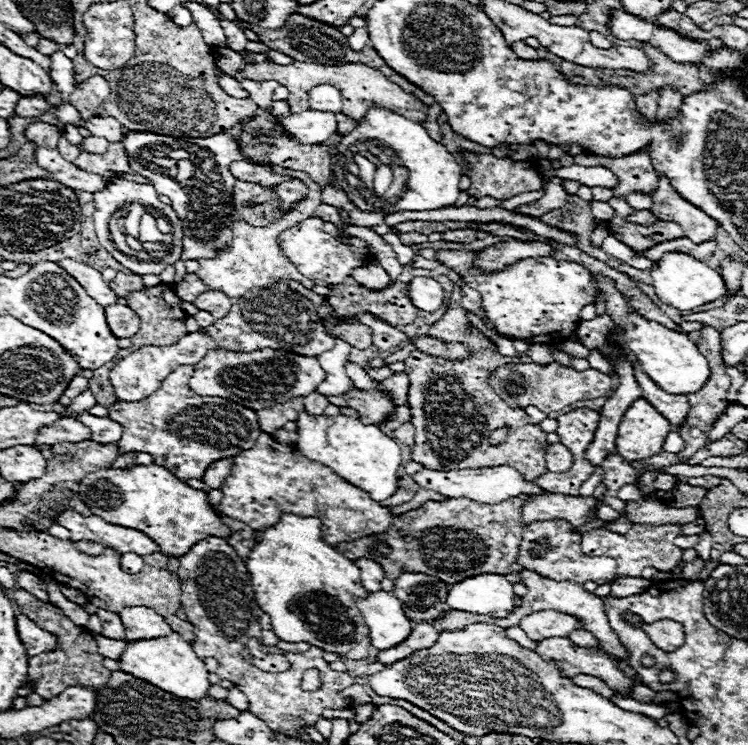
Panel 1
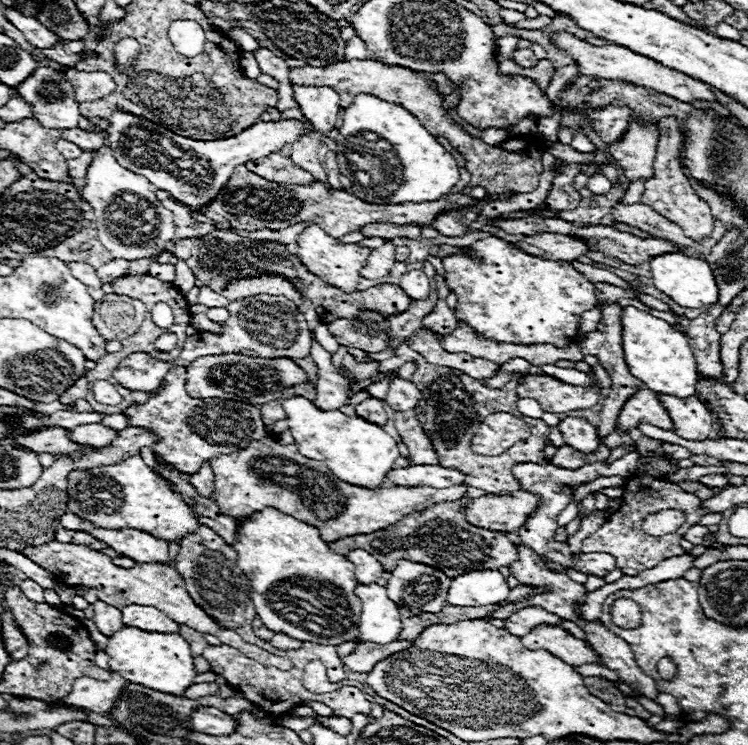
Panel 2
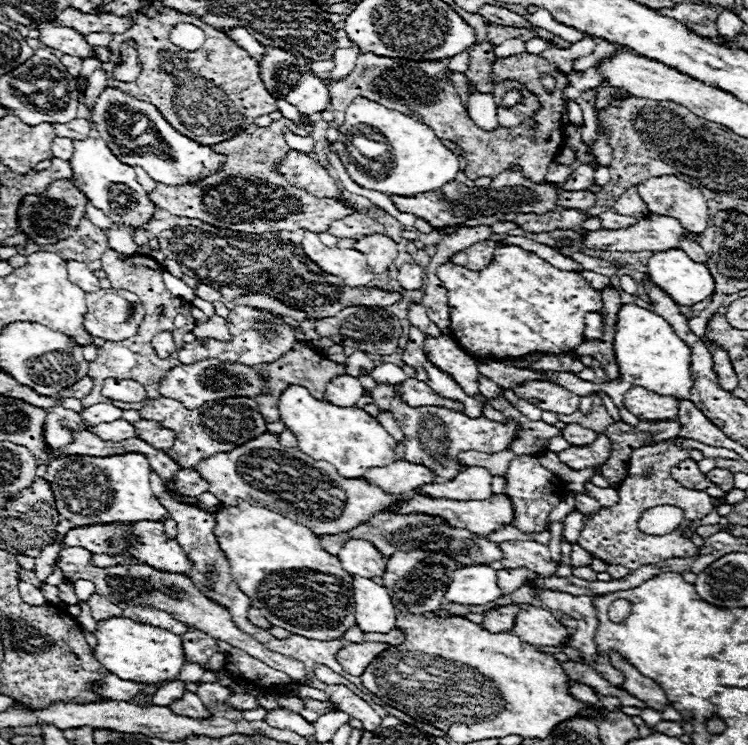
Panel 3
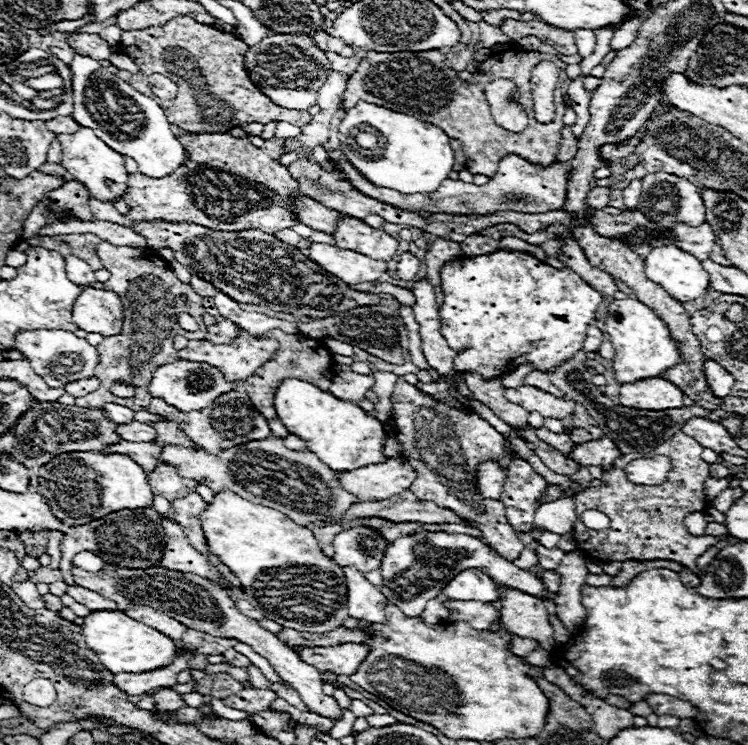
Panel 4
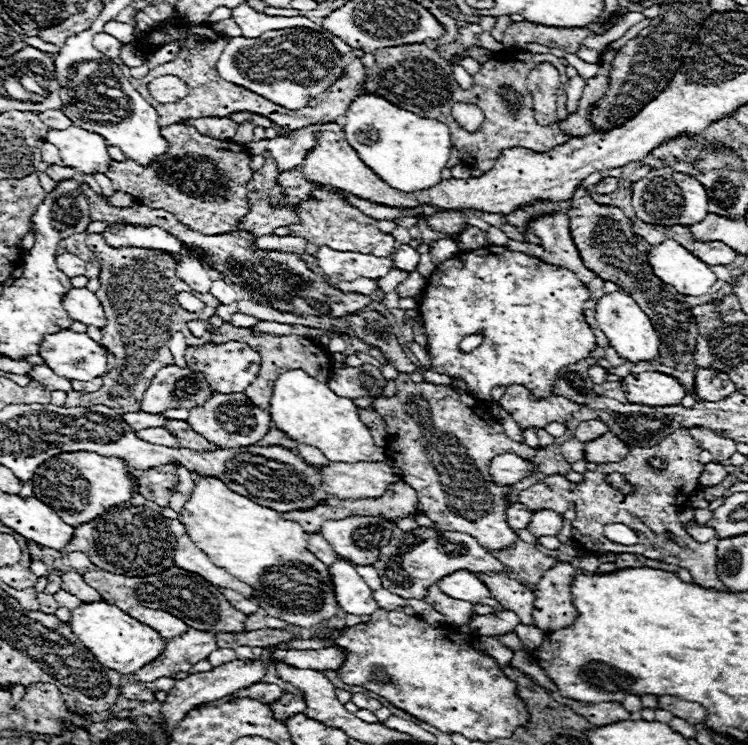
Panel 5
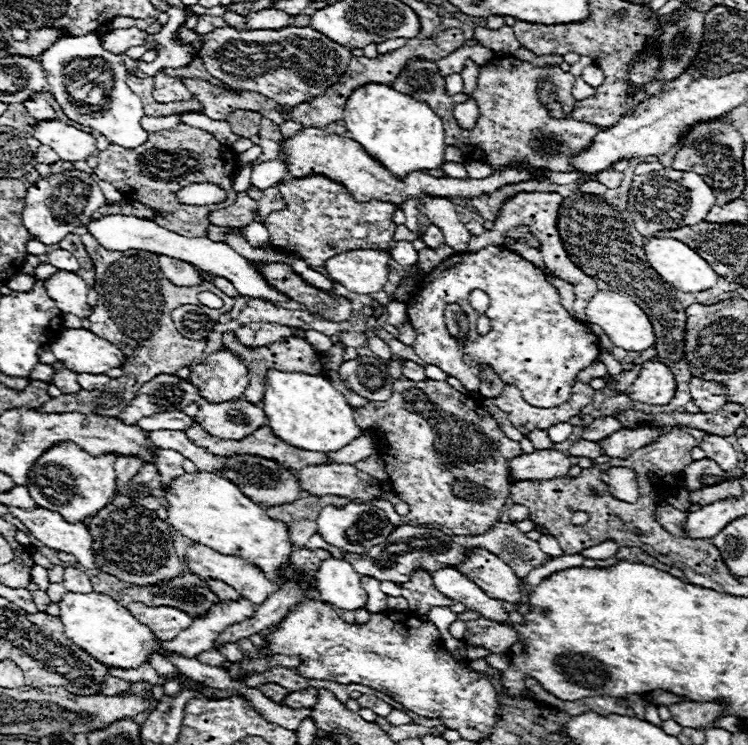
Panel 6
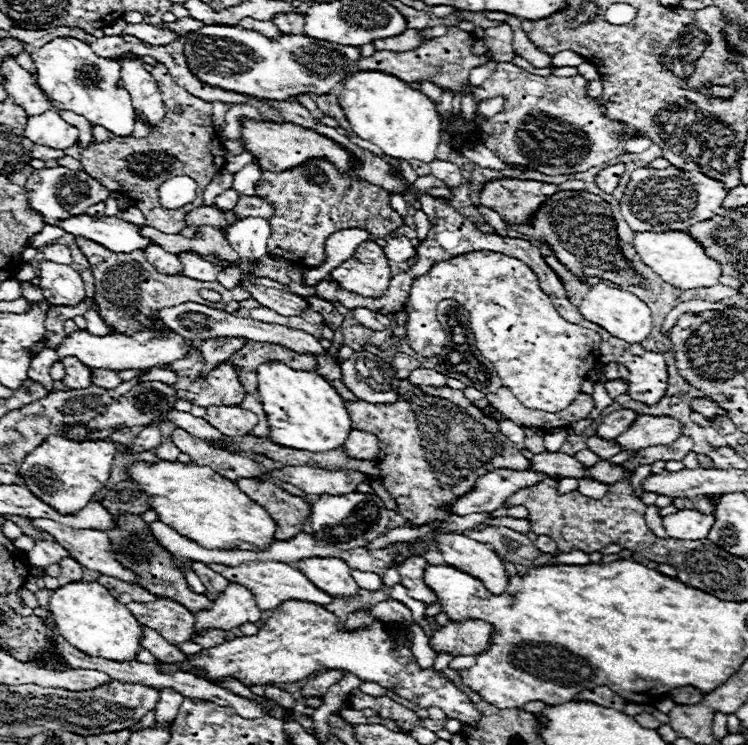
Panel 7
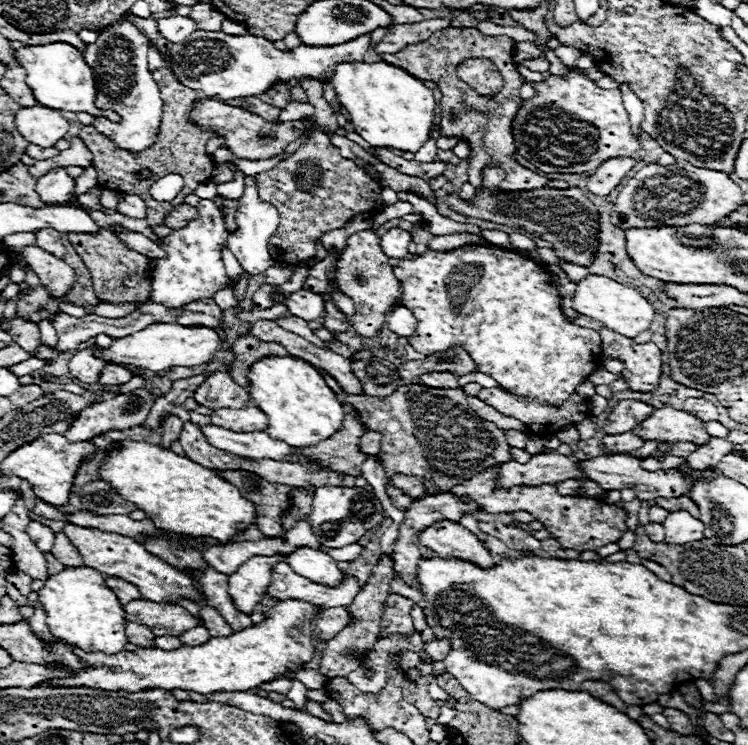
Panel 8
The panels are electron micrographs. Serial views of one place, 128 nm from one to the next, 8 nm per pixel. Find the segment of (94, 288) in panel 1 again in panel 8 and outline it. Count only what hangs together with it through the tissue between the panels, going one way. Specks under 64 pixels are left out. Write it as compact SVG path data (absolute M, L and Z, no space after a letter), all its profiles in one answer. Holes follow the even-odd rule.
M44 228L44 230L38 230L36 232L36 238L38 238L38 246L52 252L54 256L60 256L64 258L66 256L66 248L62 244L62 234L60 232L54 232L52 228Z

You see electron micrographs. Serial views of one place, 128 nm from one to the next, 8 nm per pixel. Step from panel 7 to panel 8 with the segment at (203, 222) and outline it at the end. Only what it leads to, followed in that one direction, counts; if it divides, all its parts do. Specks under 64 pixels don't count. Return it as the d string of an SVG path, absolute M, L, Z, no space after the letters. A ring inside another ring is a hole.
M180 204L180 206L174 208L172 216L166 218L166 220L168 220L166 226L170 226L170 228L184 228L184 224L186 224L188 220L194 220L196 216L198 216L198 212L196 212L194 206L190 206L190 204Z

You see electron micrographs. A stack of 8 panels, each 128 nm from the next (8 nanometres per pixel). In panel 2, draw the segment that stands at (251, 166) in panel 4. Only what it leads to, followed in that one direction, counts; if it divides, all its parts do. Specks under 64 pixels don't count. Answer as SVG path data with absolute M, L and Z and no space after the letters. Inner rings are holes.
M238 166L234 176L228 180L224 190L218 194L218 198L204 208L204 216L222 222L228 220L236 232L248 230L280 230L296 222L312 222L318 224L324 232L328 232L334 238L342 238L344 234L356 232L364 224L374 224L374 222L392 222L392 224L432 224L440 212L452 212L460 208L476 206L476 200L466 196L466 194L448 194L442 200L436 202L424 202L424 204L368 204L358 200L356 196L336 190L328 192L324 184L308 184L308 186L294 186L294 184L278 184L278 182L268 182L252 172L248 172L244 166Z

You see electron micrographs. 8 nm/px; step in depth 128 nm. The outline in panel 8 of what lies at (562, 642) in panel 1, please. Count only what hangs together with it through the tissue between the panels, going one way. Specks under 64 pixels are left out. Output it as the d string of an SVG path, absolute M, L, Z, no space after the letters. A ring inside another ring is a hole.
M438 522L422 530L418 540L422 546L428 546L438 556L456 556L460 560L472 560L474 564L480 564L480 568L496 566L494 558L484 548L484 544L458 522Z

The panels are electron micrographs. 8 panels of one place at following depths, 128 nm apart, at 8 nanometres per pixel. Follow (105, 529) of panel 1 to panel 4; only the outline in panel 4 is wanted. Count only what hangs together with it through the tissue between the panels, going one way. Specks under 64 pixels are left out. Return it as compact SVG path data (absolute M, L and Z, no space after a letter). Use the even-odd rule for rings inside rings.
M162 518L162 528L164 528L164 534L168 536L168 542L164 546L164 556L160 558L160 566L214 580L216 568L210 562L206 562L206 558L198 550L190 546L182 528L166 518Z

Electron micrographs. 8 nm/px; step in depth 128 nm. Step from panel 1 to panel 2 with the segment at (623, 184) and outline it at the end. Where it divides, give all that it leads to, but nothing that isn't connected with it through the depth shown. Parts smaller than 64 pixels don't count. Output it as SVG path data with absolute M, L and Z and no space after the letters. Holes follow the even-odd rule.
M632 120L628 126L626 136L608 148L608 154L622 166L624 176L630 182L640 178L648 180L654 172L654 158L656 158L656 144L658 144L658 128L644 126L640 120ZM556 142L552 148L550 148L550 154L568 162L568 164L584 164L584 162L592 162L594 160L594 154L588 152L588 154L582 154L582 152L576 152L572 146L564 146L560 142Z

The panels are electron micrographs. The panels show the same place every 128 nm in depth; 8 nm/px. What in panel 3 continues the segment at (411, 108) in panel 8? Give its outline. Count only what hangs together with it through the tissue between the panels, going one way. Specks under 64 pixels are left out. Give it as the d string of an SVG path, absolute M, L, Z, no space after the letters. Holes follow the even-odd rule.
M358 96L348 108L346 108L346 118L344 124L340 126L340 132L350 132L354 126L358 124L366 124L376 128L382 136L386 136L388 144L392 146L392 162L394 162L394 170L384 178L384 180L376 180L370 174L364 174L354 162L346 162L344 168L348 172L348 176L362 188L368 190L376 190L382 194L396 194L396 196L418 196L424 192L432 192L442 188L444 184L452 182L456 178L456 174L460 172L458 168L458 156L452 154L442 140L432 132L430 126L418 122L416 118L410 118L398 110L390 110L382 104L376 104L364 96Z

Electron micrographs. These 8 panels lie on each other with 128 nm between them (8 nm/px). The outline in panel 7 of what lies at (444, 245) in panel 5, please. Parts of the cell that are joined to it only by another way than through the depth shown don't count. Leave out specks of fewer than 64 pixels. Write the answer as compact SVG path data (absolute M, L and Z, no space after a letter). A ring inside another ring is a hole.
M416 210L414 212L414 222L416 222L416 230L418 230L418 240L424 240L428 236L428 230L430 230L430 220L428 216L422 212L422 210Z

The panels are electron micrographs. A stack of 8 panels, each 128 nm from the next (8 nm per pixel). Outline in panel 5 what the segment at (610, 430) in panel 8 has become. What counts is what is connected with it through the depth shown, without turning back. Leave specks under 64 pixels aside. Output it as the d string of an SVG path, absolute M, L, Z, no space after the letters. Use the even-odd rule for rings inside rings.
M588 420L574 430L574 438L580 442L588 442L588 440L596 440L596 436L602 436L604 432L608 432L608 428L600 420Z

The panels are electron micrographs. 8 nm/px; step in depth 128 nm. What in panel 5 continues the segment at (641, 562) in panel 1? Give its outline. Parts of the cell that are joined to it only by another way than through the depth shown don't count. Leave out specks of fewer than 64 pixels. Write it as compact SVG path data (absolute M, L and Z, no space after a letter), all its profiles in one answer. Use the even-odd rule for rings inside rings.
M678 428L674 434L670 434L666 440L662 440L658 446L652 446L652 448L630 448L628 456L620 462L612 462L612 464L602 464L598 466L598 470L594 472L584 472L584 482L582 484L570 484L564 476L546 476L542 482L522 490L518 494L518 500L522 504L526 504L528 508L534 510L542 510L542 508L550 508L554 512L560 512L564 514L564 510L568 508L570 502L576 504L576 518L572 520L571 532L572 538L577 542L586 552L594 552L594 554L602 554L602 552L616 552L616 554L642 554L646 558L652 558L652 560L660 560L660 562L666 562L666 564L676 564L676 566L682 566L686 570L690 570L694 582L698 586L704 586L704 588L714 588L714 590L724 590L722 582L718 580L716 576L716 540L710 540L710 542L696 542L680 524L678 520L678 512L688 504L690 496L698 490L698 478L700 474L704 472L704 464L698 462L698 454L702 452L702 448L698 446L698 442L688 434L686 428ZM652 456L658 456L658 458L664 458L666 460L666 472L664 474L656 474L648 468L648 458ZM612 472L622 472L624 478L628 480L628 484L634 484L634 494L622 494L620 490L614 490L608 482L606 482L606 476L612 474ZM604 524L626 524L628 528L636 530L636 534L640 536L640 544L632 544L632 546L624 546L624 544L616 544L612 540L608 540L604 536Z

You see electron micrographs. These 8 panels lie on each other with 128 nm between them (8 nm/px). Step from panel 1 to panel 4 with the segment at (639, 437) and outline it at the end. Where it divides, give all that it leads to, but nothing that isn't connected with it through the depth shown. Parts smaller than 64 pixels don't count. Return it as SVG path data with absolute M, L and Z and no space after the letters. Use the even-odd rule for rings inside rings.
M640 380L620 386L620 404L640 410L682 408L682 390L668 380Z

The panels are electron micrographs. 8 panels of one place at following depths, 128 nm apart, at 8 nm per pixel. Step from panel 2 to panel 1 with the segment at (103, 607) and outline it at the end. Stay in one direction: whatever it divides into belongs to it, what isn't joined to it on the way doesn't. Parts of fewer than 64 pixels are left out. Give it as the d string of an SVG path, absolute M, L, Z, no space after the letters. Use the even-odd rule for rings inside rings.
M98 610L98 616L102 620L102 636L110 640L124 640L124 626L120 622L120 616L108 610Z

